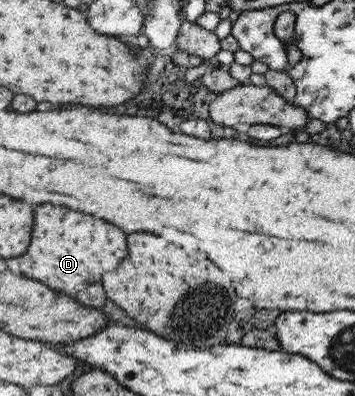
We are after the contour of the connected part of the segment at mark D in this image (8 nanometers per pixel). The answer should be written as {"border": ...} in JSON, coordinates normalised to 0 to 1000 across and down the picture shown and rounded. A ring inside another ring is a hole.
{"border":[[[110,518],[93,533],[93,583],[76,639],[54,644],[48,684],[99,710],[127,710],[127,720],[161,740],[206,750],[217,735],[279,710],[290,684],[307,684],[330,659],[358,644],[352,593],[290,558],[251,543],[189,538],[172,523]],[[144,553],[144,568],[138,568]],[[273,614],[273,619],[256,619]]]}

